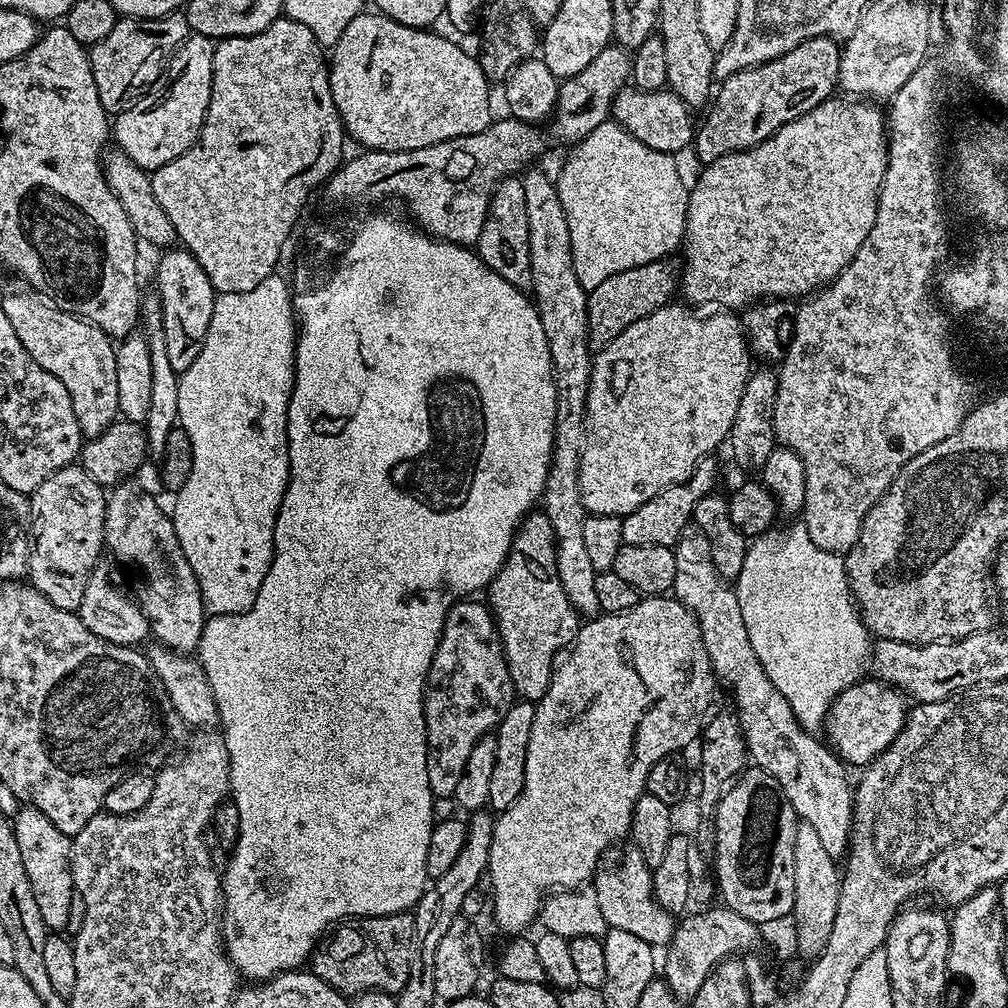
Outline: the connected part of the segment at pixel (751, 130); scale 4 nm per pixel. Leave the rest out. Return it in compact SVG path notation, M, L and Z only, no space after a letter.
M823 39L810 40L758 68L745 68L725 77L721 83L724 85L715 89L714 103L707 109L708 117L704 124L702 120L696 133L694 149L701 165L713 164L720 156L729 156L732 152L756 148L786 122L831 97L839 74L838 52L831 46Z

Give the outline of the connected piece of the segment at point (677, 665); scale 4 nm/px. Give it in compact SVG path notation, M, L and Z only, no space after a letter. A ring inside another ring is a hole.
M668 594L640 598L625 612L600 614L581 623L580 631L576 633L575 641L571 645L571 652L572 657L564 665L561 663L555 669L544 697L535 701L534 726L530 726L530 746L526 746L526 778L522 786L522 794L518 794L518 798L514 798L512 805L495 817L493 826L486 871L486 880L492 883L490 912L492 908L493 914L496 915L497 926L505 928L508 932L516 932L512 934L523 933L520 931L530 927L535 920L537 923L542 912L542 905L549 894L556 894L561 890L576 890L587 885L584 883L587 880L589 883L601 867L600 858L603 852L619 840L629 839L634 806L638 798L645 795L650 770L654 770L659 760L667 760L673 754L683 753L687 744L698 739L706 723L706 717L709 715L708 707L712 704L716 683L718 684L718 677L710 654L706 654L706 642L702 642L702 630L698 626L695 614L682 601Z

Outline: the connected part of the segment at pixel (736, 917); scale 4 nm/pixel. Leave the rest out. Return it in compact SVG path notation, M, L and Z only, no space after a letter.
M716 906L706 912L685 915L685 920L677 923L672 942L666 948L668 957L662 960L662 978L680 1001L695 1001L702 982L706 982L712 969L736 952L736 936L744 932L744 928L740 928L741 916L726 906Z

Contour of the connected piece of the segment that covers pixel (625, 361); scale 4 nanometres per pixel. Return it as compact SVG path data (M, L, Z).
M669 302L663 304L658 310L654 310L654 314L646 314L646 318L638 318L638 322L634 322L634 326L626 326L626 330L622 330L622 334L618 334L618 338L611 340L604 348L599 349L595 353L592 361L592 373L590 374L590 386L588 387L588 417L586 418L586 442L584 443L584 450L582 452L582 462L580 463L580 493L584 495L584 502L587 511L593 516L598 514L610 514L611 516L626 517L629 516L634 510L638 510L638 506L642 506L642 502L650 502L650 498L654 498L662 490L666 490L675 484L683 484L685 480L692 477L692 473L701 467L700 459L703 456L708 456L715 450L719 444L723 445L728 439L728 432L734 426L734 413L738 410L738 402L742 398L742 390L746 390L746 382L748 375L754 370L753 353L750 351L750 341L746 335L745 325L740 325L740 320L735 315L737 314L732 310L708 310L716 312L708 312L705 316L699 316L687 303L676 304L677 302Z

